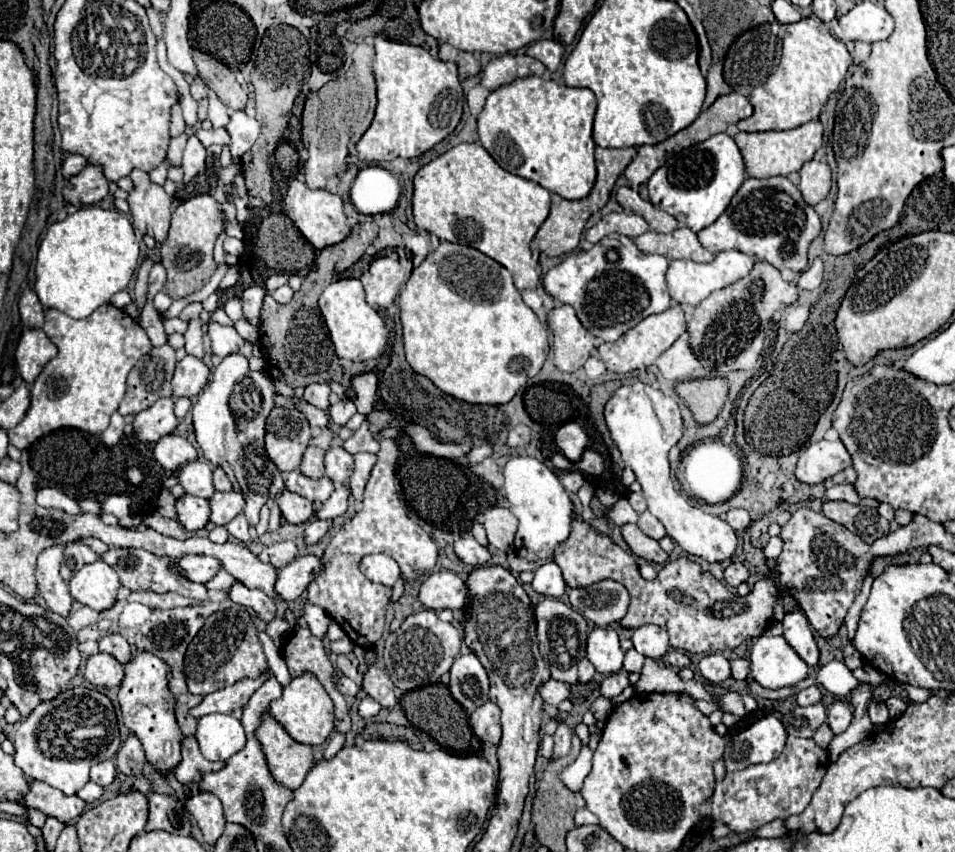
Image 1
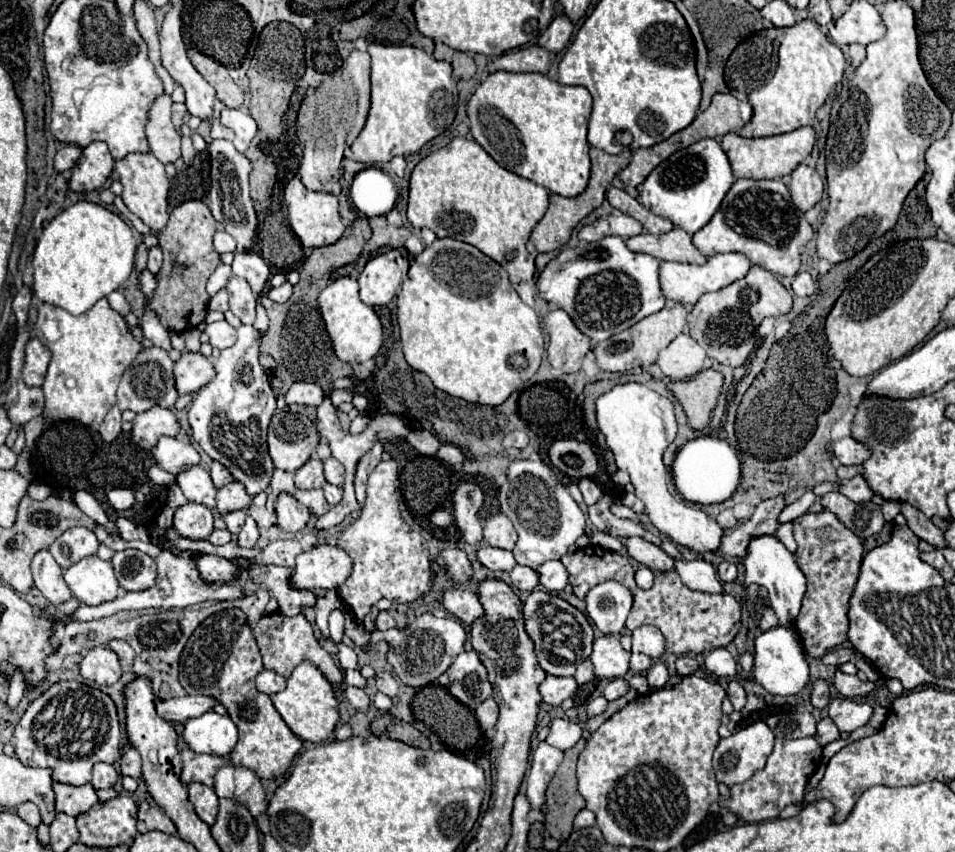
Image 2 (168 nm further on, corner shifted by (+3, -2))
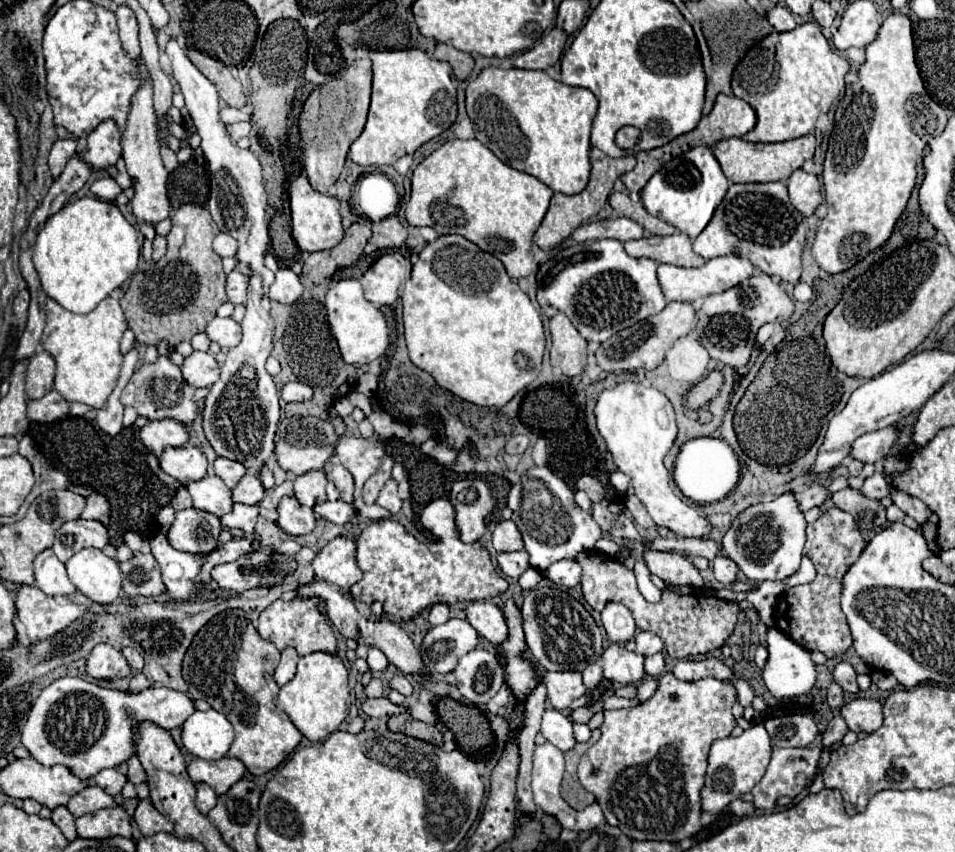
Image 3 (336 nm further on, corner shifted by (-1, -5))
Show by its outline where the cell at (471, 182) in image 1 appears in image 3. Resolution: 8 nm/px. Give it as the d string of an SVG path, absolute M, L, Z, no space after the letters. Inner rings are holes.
M453 139L441 145L415 167L411 185L411 199L405 211L409 225L429 225L439 235L463 235L483 251L495 255L511 279L531 273L533 253L529 251L533 233L549 209L551 187L533 175L505 165L477 139Z

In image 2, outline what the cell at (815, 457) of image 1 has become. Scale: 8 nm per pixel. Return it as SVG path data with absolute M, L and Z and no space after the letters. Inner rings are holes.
M851 436L829 442L825 446L825 450L831 452L845 466L853 466L853 464L859 466L859 464L863 464L869 458L869 450L863 444L859 444L857 440L853 440Z

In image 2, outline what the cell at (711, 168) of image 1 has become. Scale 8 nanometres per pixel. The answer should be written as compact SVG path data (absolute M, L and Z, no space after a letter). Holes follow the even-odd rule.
M705 138L663 160L643 182L641 200L647 210L671 220L675 226L691 232L693 236L719 210L733 182L735 176L725 150L715 138Z

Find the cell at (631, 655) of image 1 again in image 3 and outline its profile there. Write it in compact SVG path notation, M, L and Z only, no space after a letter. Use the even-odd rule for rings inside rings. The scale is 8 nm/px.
M655 653L645 657L645 671L651 677L659 677L665 671L665 661L663 661L663 653Z

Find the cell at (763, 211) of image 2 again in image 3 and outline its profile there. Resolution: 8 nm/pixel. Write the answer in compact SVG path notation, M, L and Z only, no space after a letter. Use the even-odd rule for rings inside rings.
M775 183L731 185L725 199L713 213L709 225L693 241L693 251L703 259L719 255L747 257L757 269L769 277L777 277L795 285L801 277L801 251L805 247L805 221L789 203L787 187Z

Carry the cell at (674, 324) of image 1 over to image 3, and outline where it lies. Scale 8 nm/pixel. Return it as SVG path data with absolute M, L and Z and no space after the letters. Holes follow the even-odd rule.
M667 303L663 311L615 333L613 337L609 337L607 341L601 343L601 347L597 349L597 359L599 359L599 367L603 371L635 371L635 369L655 369L663 363L667 349L671 349L671 345L685 337L691 329L695 327L695 309L691 303Z

